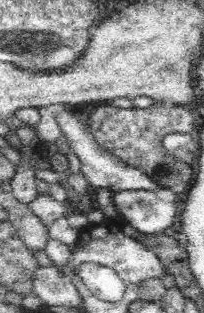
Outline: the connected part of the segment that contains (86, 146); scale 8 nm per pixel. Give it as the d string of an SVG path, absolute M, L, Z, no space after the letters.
M72 108L59 112L56 116L57 125L61 126L61 130L65 138L67 138L73 150L77 153L81 160L80 170L85 178L95 187L105 187L114 192L123 192L125 190L150 190L153 192L161 192L161 190L169 190L169 185L165 185L144 170L134 166L129 166L115 158L109 152L105 152L93 139L89 133L87 126L81 123L79 118L75 116Z

